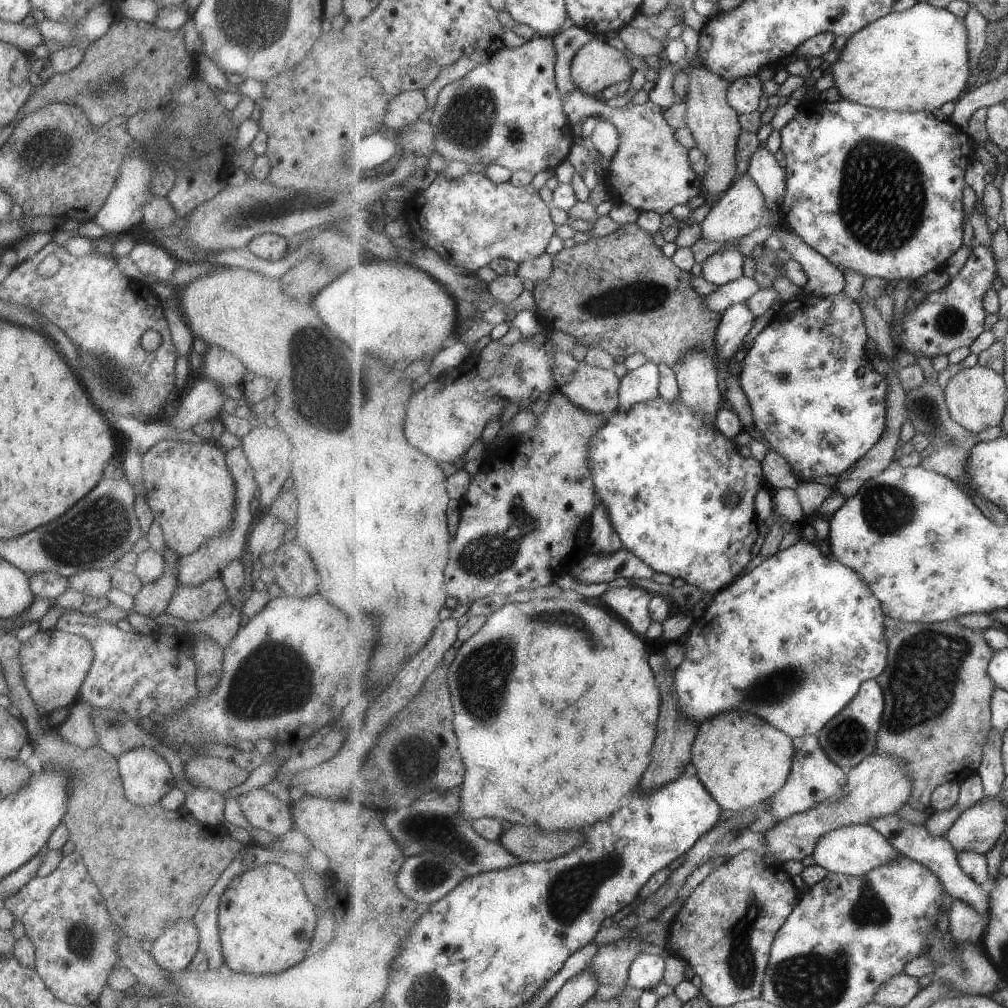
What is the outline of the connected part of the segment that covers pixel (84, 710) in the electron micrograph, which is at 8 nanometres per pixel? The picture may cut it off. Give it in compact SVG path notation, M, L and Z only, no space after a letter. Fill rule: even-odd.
M79 698L69 707L71 707L69 714L57 728L61 740L83 749L98 746L97 734L93 730L93 722L91 722L91 710L95 710L95 708Z

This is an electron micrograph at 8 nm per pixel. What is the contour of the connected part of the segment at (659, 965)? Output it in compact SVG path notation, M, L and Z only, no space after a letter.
M641 952L629 968L629 984L641 990L655 990L667 972L667 961L657 955Z

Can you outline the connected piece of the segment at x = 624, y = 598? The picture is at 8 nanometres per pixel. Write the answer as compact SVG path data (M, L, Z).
M613 587L602 594L601 599L614 614L626 621L642 637L653 624L650 604L652 592L641 587Z

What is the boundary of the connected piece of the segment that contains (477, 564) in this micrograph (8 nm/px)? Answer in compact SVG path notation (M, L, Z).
M555 390L549 396L549 405L545 412L536 418L536 426L523 434L517 434L517 438L507 439L507 442L490 450L489 456L485 459L484 464L475 474L471 475L471 484L469 490L464 496L461 504L461 518L455 536L450 542L450 560L445 570L445 586L447 586L447 598L457 598L459 604L471 604L477 598L485 598L491 594L501 594L506 596L515 594L520 590L533 590L538 586L547 586L549 580L556 580L567 568L573 569L583 558L590 554L590 518L592 517L595 505L595 480L593 472L589 466L589 442L597 434L599 428L603 428L609 420L610 414L591 412L585 408L575 406L567 398L567 395L561 390Z

